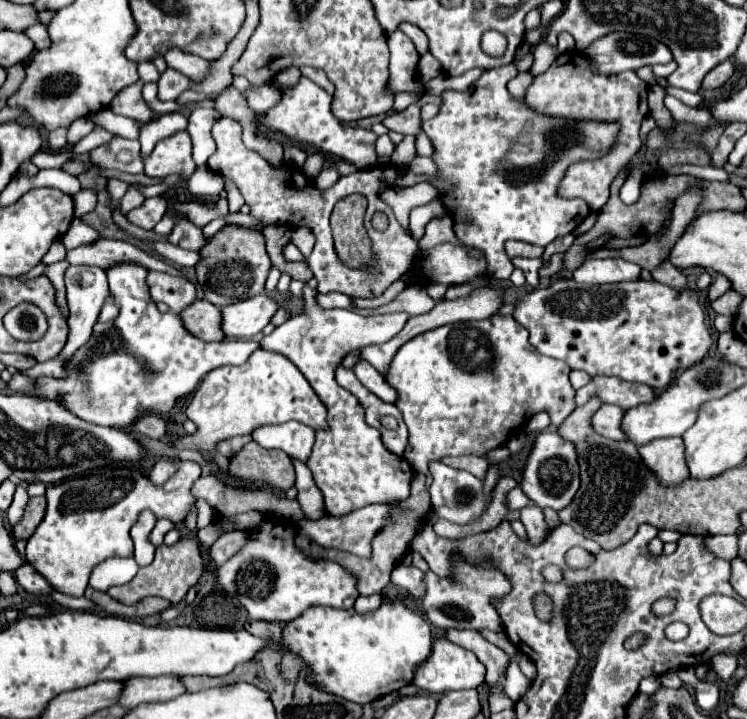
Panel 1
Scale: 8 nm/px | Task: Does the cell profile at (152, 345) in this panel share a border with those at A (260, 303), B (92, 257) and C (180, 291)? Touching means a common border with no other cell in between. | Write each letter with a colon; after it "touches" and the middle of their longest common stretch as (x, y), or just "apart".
A: touches (241, 339)
B: touches (129, 262)
C: touches (149, 289)

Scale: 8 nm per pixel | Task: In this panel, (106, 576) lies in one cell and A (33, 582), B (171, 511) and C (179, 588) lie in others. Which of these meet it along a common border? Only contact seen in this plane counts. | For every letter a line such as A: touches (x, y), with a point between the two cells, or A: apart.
A: apart
B: touches (103, 561)
C: touches (125, 583)

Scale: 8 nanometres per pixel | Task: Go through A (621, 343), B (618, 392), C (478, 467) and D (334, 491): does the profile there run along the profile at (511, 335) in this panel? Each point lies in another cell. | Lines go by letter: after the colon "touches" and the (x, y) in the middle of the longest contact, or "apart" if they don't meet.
A: touches (535, 347)
B: touches (574, 398)
C: touches (464, 455)
D: touches (409, 463)

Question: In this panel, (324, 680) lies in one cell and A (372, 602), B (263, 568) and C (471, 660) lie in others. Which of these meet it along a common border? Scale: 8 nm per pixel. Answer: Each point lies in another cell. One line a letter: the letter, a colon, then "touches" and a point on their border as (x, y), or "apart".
A: touches (369, 611)
B: touches (320, 605)
C: touches (424, 660)

